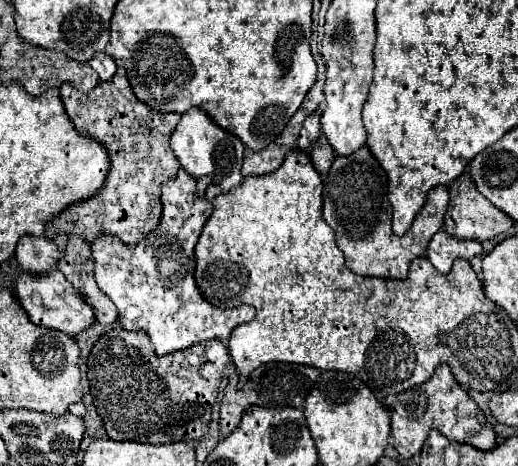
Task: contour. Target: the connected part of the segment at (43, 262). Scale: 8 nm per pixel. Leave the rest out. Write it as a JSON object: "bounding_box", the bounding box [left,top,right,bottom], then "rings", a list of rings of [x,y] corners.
{"bounding_box":[16,235,68,273],"rings":[[[58,235],[54,241],[48,237],[22,237],[16,247],[16,259],[24,271],[30,273],[44,273],[56,265],[62,257],[62,251],[68,243],[68,237]]]}

